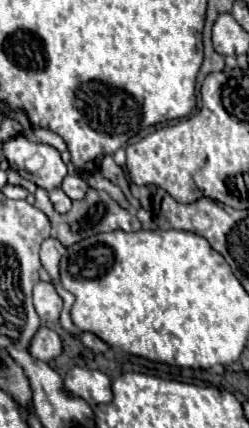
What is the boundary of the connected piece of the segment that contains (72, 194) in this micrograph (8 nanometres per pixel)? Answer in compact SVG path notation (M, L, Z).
M77 174L75 176L65 176L61 182L61 190L71 198L71 200L81 200L87 192L87 182L81 180Z

